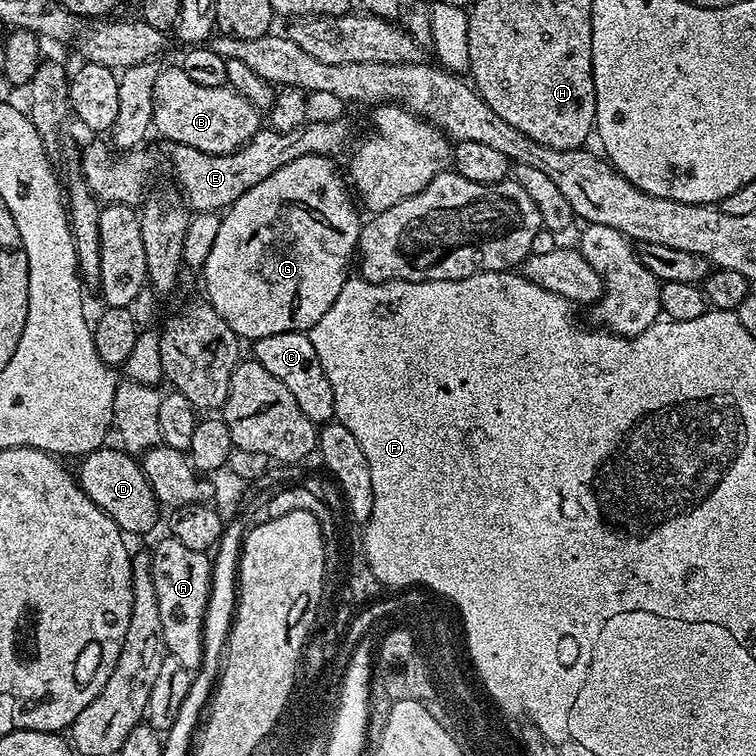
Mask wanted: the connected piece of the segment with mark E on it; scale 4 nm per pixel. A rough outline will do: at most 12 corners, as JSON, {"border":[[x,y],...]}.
{"border":[[347,119],[264,126],[230,153],[168,149],[193,213],[223,213],[274,170],[337,154]]}

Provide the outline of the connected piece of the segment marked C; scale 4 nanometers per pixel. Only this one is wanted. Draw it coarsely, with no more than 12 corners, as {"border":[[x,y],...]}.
{"border":[[308,332],[255,341],[254,359],[323,426],[334,390]]}

